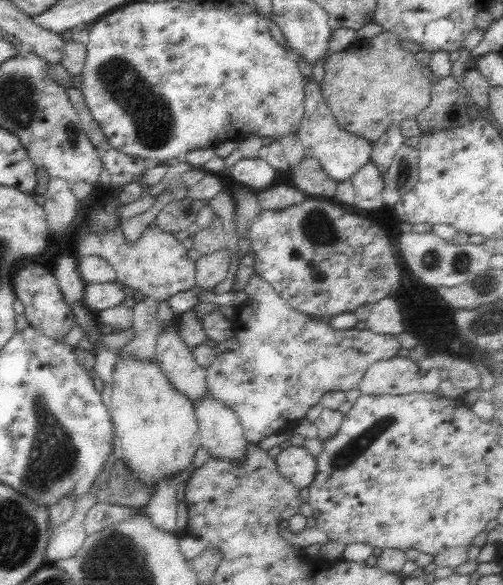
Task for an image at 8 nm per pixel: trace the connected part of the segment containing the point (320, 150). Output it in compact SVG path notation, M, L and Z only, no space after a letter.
M316 81L305 83L304 119L300 123L297 137L303 144L306 157L318 160L320 166L330 178L345 181L352 178L367 162L371 161L373 143L363 136L352 134L341 128L330 108L325 102L324 95Z

